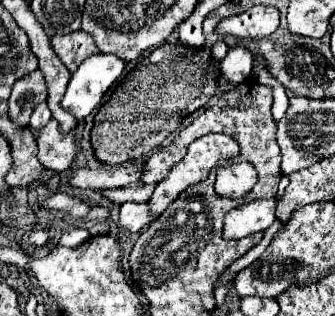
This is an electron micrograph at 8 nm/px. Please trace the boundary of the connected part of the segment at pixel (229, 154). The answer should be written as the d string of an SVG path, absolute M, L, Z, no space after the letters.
M205 135L205 137L195 139L195 141L189 145L187 155L183 157L183 161L181 161L179 165L175 165L175 169L169 173L169 177L167 177L163 183L159 183L159 185L155 187L153 197L147 201L147 205L149 205L149 209L151 209L151 217L157 219L157 217L167 209L167 205L169 205L181 191L185 191L185 189L187 189L189 185L193 185L193 183L199 183L199 181L207 179L209 171L211 171L213 167L217 167L223 159L229 161L229 159L233 159L233 157L237 157L237 155L239 155L239 145L237 145L235 139L231 139L231 137L227 137L227 135Z

